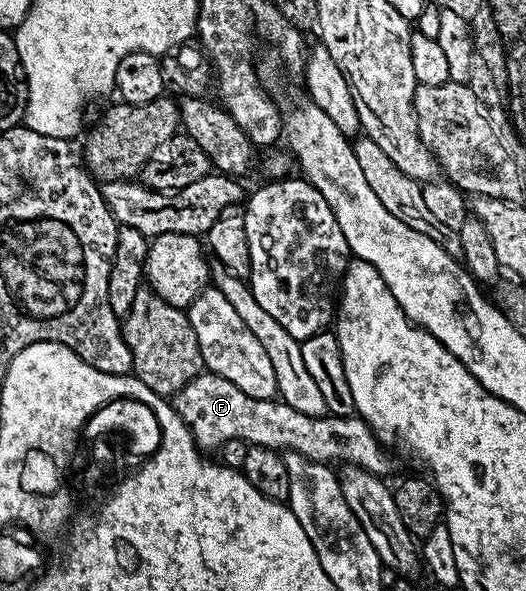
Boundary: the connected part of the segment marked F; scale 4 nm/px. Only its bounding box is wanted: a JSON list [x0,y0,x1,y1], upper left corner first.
[173,375,391,477]

